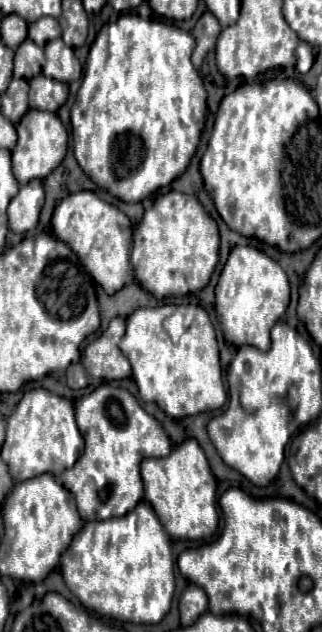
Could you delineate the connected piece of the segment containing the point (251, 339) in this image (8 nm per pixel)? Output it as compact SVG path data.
M234 246L230 250L230 256L222 268L222 274L218 278L216 286L216 314L224 332L224 340L234 346L256 346L260 350L270 348L270 328L278 322L278 318L284 314L286 306L290 302L290 284L286 272L280 268L280 264L266 256L262 250L256 250L252 246Z

